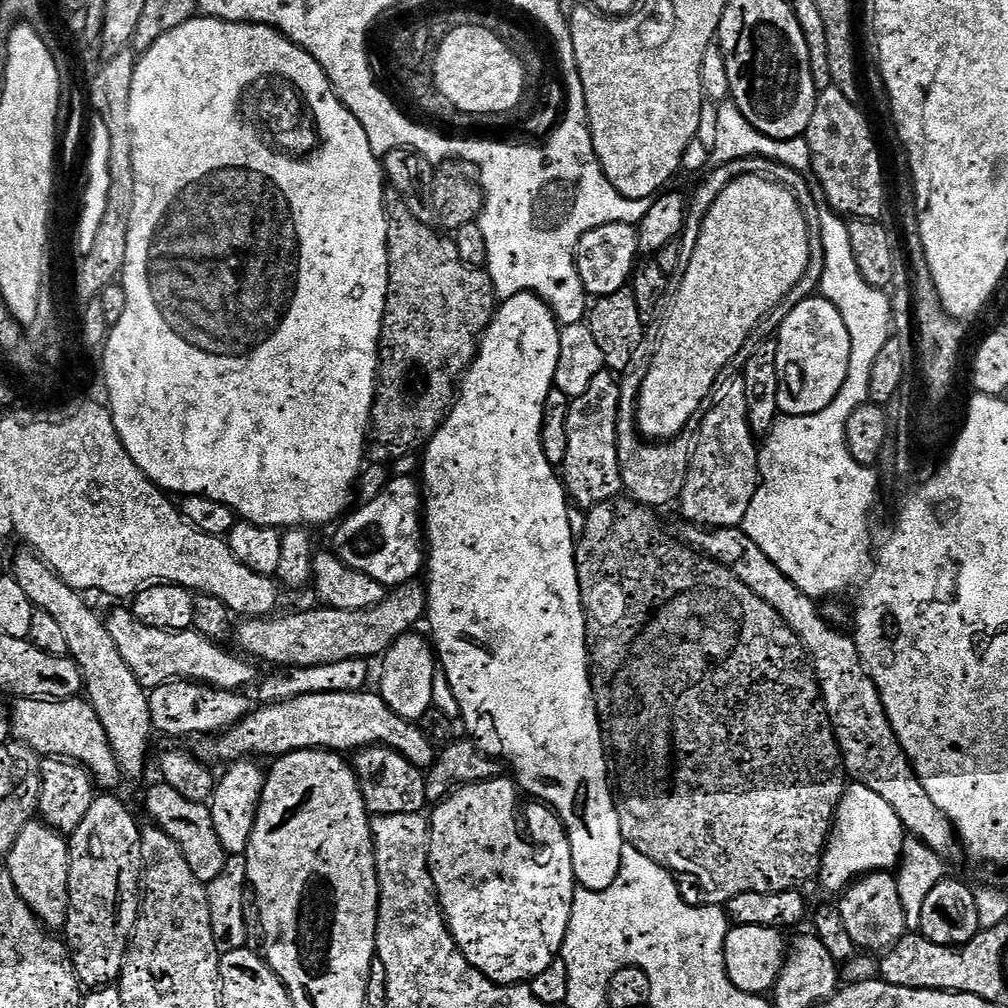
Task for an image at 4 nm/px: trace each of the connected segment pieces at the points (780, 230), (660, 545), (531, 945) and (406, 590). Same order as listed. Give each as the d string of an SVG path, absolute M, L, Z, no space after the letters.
M740 174L729 180L728 185L724 187L718 194L718 198L710 206L710 210L706 214L706 218L702 222L700 232L694 238L696 244L692 248L692 253L687 253L686 263L682 268L682 275L679 277L680 285L675 285L674 295L670 300L670 307L667 309L666 315L663 317L664 324L660 328L660 345L656 348L655 354L652 356L652 365L646 374L646 378L640 387L640 397L636 403L636 427L640 430L643 439L649 442L667 442L673 438L679 437L680 432L692 419L701 411L700 403L707 401L711 397L718 381L721 379L720 371L727 369L731 360L741 350L743 343L750 338L750 334L760 324L772 309L790 294L790 290L794 290L798 286L798 278L802 278L802 274L806 274L806 266L810 262L812 255L810 254L810 242L808 237L810 229L808 227L808 219L804 217L804 211L800 209L798 202L791 189L784 188L781 184L776 184L773 180L768 180L765 176L759 174Z
M617 498L609 500L606 504L599 504L598 507L591 509L587 513L588 521L586 530L580 539L576 540L576 573L578 574L578 586L580 587L580 597L584 607L584 621L588 631L588 666L592 678L592 697L596 703L596 713L600 719L600 729L604 735L604 747L608 751L608 762L610 765L610 783L614 789L616 798L616 809L618 810L618 822L622 830L622 838L625 845L638 850L638 854L646 854L658 866L667 868L673 874L681 877L692 876L692 880L704 891L704 896L709 905L727 906L738 894L774 894L775 892L795 892L803 889L803 884L807 880L815 881L820 871L820 860L824 855L824 846L828 843L828 833L832 830L836 807L840 805L840 799L846 787L846 773L844 770L844 759L840 753L840 743L836 741L836 732L832 729L832 723L828 713L824 710L824 702L820 695L820 684L816 681L816 673L812 671L811 663L805 653L804 647L800 644L800 639L782 622L782 618L773 610L769 604L762 602L750 586L746 586L730 570L726 570L716 560L709 560L707 556L689 548L687 544L676 540L672 536L667 536L660 529L660 520L653 509L645 504L637 504L631 498Z
M497 778L487 780L481 784L471 784L462 790L455 792L448 800L435 805L430 812L430 823L432 833L428 843L428 869L432 871L432 881L436 887L436 897L440 900L440 909L444 911L444 919L448 921L448 929L452 931L452 937L457 946L460 947L460 953L474 966L479 972L487 978L494 981L495 984L523 984L530 982L546 966L553 964L559 957L566 930L570 926L570 914L572 913L572 903L574 894L578 890L576 875L574 874L574 862L570 854L570 842L564 829L564 823L560 817L552 811L549 805L543 802L532 802L528 808L528 840L520 833L520 799L522 793L515 779Z
M419 579L408 580L397 588L391 589L385 595L380 604L366 610L338 610L327 606L315 606L309 612L296 612L293 616L277 618L248 618L244 625L237 627L234 632L234 640L237 640L249 657L257 656L272 666L287 666L288 668L309 668L310 666L322 666L332 662L346 662L347 660L371 661L372 656L383 657L391 644L398 638L409 635L416 623L425 619L428 610L428 590Z

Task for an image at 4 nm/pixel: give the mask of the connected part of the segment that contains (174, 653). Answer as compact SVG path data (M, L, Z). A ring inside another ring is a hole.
M131 607L114 609L106 616L106 623L110 638L114 638L114 646L118 646L126 666L134 670L134 678L138 678L146 690L171 684L173 680L190 680L197 684L207 684L209 688L244 690L256 676L255 670L247 664L247 659L244 661L231 656L224 646L206 639L201 632L167 632L146 626L132 613Z

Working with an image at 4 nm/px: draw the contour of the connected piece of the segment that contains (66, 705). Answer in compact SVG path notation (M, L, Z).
M20 698L15 703L16 709L11 709L10 712L10 732L15 739L17 736L18 739L24 740L25 746L33 748L40 758L55 758L83 764L91 772L93 781L101 789L115 789L112 787L122 780L120 766L108 741L106 730L102 730L102 722L98 722L98 714L92 709L87 699Z

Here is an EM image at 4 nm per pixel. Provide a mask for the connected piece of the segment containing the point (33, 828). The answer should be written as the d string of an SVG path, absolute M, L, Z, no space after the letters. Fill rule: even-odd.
M33 822L18 834L18 842L14 842L14 850L10 850L6 863L10 870L10 878L14 878L14 886L30 906L45 929L63 929L68 922L70 910L70 866L68 865L69 841L61 833L49 828L43 822Z

